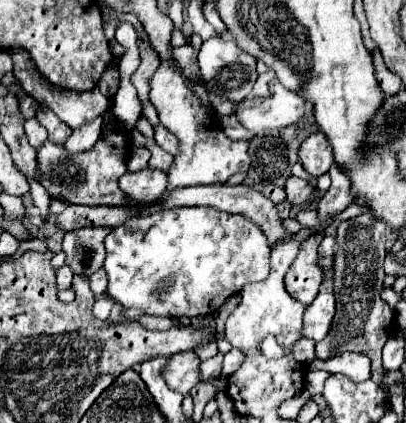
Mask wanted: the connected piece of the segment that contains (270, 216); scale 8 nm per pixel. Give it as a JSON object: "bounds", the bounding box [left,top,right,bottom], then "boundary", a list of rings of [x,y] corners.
{"bounds":[158,183,295,245],"boundary":[[[216,183],[216,185],[196,185],[196,187],[186,187],[186,189],[174,189],[170,191],[166,197],[162,197],[162,205],[158,205],[158,209],[174,209],[174,207],[196,207],[196,205],[208,205],[208,207],[216,207],[218,211],[226,211],[226,213],[240,213],[244,217],[248,217],[250,221],[254,221],[262,233],[266,233],[266,239],[270,245],[276,245],[278,241],[292,238],[295,234],[288,233],[282,227],[282,219],[278,215],[276,205],[264,197],[258,189],[248,187],[248,185],[236,185],[230,187],[226,183]]]}

